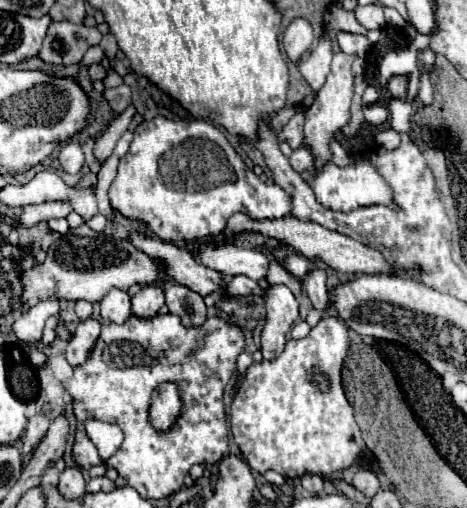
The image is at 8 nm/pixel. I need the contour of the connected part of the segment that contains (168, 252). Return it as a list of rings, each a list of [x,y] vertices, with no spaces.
[[[132,234],[130,242],[138,250],[146,252],[148,256],[162,260],[168,276],[172,276],[178,284],[192,288],[200,296],[208,296],[212,292],[216,292],[216,288],[224,288],[224,280],[222,280],[220,272],[216,272],[204,264],[196,264],[192,254],[188,254],[174,242],[142,238],[138,234]]]

